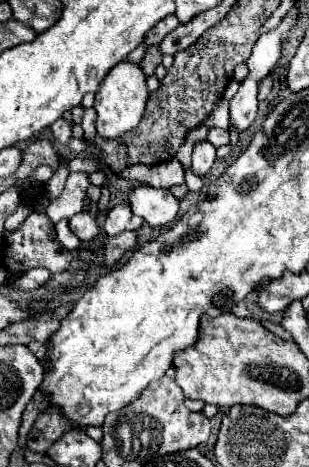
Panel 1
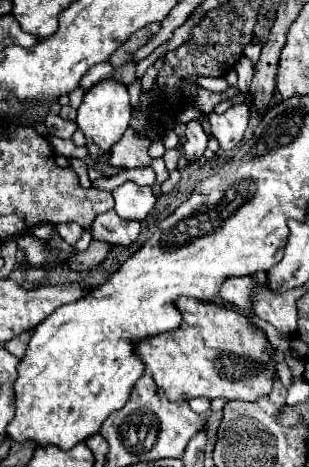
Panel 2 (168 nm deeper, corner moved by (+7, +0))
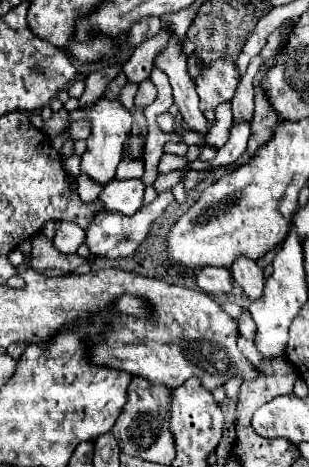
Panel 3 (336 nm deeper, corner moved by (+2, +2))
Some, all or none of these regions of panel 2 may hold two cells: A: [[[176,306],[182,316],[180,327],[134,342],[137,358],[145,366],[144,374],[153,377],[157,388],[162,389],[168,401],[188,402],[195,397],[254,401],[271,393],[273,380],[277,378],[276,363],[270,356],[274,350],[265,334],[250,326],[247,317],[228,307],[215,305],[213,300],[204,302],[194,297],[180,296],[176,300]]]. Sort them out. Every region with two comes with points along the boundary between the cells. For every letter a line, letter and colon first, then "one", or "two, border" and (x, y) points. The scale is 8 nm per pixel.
A: one

